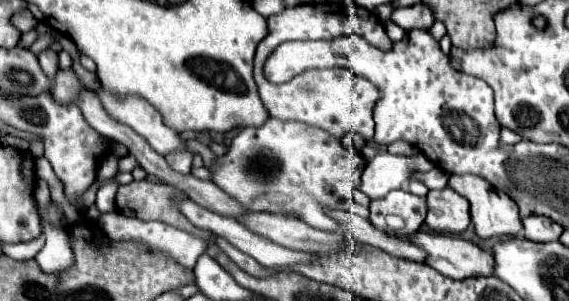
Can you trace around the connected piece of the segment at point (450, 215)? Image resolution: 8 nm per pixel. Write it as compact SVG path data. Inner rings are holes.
M451 187L429 191L429 213L425 223L439 233L461 233L471 223L469 201L459 193L453 193Z

